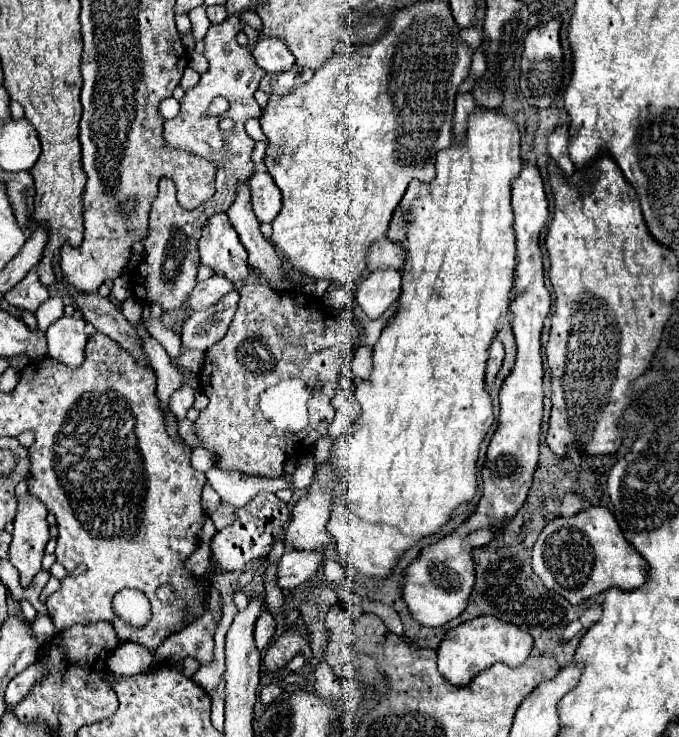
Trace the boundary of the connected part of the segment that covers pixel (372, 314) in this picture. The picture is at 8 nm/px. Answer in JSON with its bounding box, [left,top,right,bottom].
[356,268,400,320]

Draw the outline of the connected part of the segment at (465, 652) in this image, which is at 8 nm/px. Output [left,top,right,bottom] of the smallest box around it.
[436,616,532,686]

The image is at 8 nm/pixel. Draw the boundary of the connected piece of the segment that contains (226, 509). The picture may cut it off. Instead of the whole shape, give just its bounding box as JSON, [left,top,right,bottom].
[210,502,236,530]

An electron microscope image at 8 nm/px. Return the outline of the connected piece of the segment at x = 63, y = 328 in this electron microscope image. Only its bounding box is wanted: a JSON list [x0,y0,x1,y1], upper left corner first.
[46,316,86,368]

